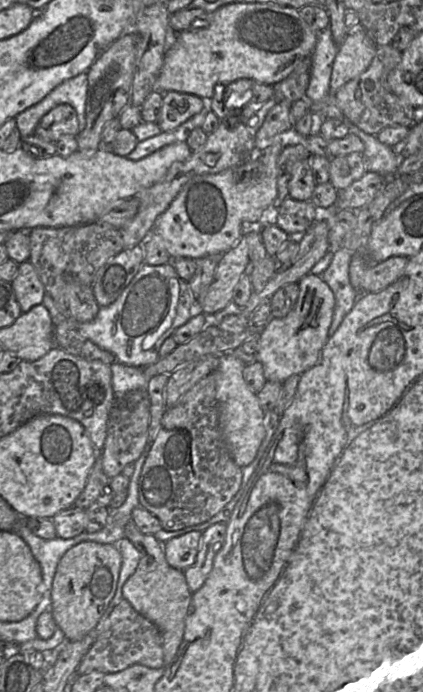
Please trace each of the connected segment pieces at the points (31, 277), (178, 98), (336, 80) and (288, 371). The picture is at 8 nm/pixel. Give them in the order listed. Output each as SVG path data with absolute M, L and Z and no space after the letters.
M29 261L19 264L11 285L22 312L26 313L32 307L42 303L46 292L45 287L35 267Z
M169 91L163 94L157 124L163 132L171 131L205 108L207 100L191 94Z
M361 23L349 32L333 62L331 94L335 94L344 84L366 71L376 51L376 44Z
M307 274L299 282L299 296L294 308L283 318L272 318L268 321L258 340L257 361L263 366L266 380L283 382L292 375L300 375L319 362L324 345L328 340L328 330L332 322L335 298L330 287L321 276Z

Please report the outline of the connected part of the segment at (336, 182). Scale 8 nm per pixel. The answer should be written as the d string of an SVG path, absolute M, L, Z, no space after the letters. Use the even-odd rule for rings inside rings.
M361 153L330 158L329 182L336 190L347 188L365 172L366 166Z

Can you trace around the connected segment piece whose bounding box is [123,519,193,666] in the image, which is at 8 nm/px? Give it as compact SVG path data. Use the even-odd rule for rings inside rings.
M133 519L125 526L124 533L125 537L140 551L141 559L136 571L123 586L123 597L138 613L153 622L160 630L166 666L175 659L183 641L185 621L193 593L188 587L184 572L168 564L164 544L154 535L140 532Z

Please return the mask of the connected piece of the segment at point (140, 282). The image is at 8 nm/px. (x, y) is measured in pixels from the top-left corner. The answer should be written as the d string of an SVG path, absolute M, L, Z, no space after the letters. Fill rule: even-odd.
M143 263L129 285L110 305L99 307L96 317L79 324L82 336L112 353L116 361L131 367L156 363L164 340L191 317L202 313L188 285L171 263L158 266Z

